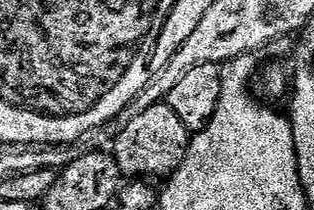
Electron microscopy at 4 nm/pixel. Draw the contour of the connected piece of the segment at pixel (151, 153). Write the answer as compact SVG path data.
M165 103L148 107L144 115L136 115L112 143L112 154L119 171L130 179L169 178L182 165L190 146L192 130L180 123L180 115Z

